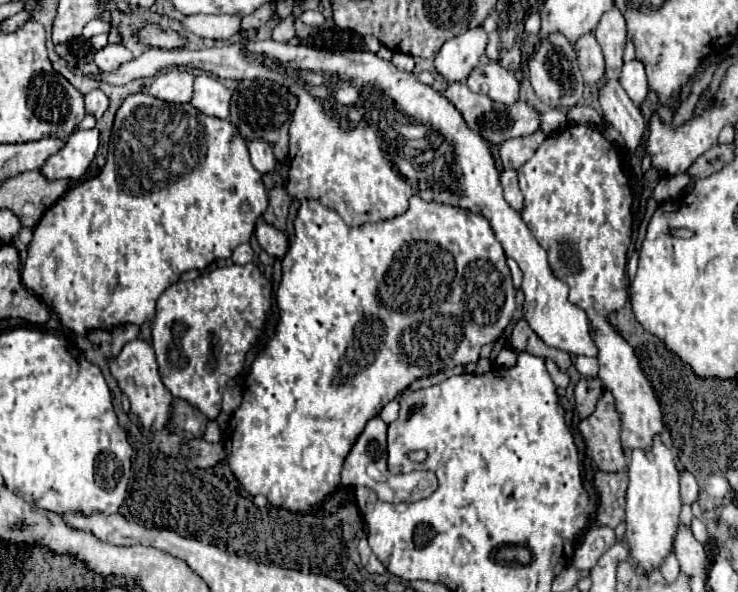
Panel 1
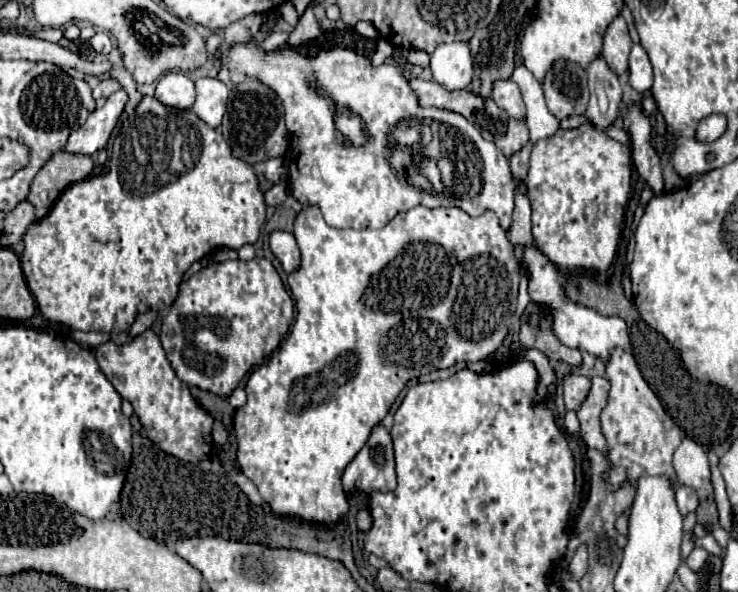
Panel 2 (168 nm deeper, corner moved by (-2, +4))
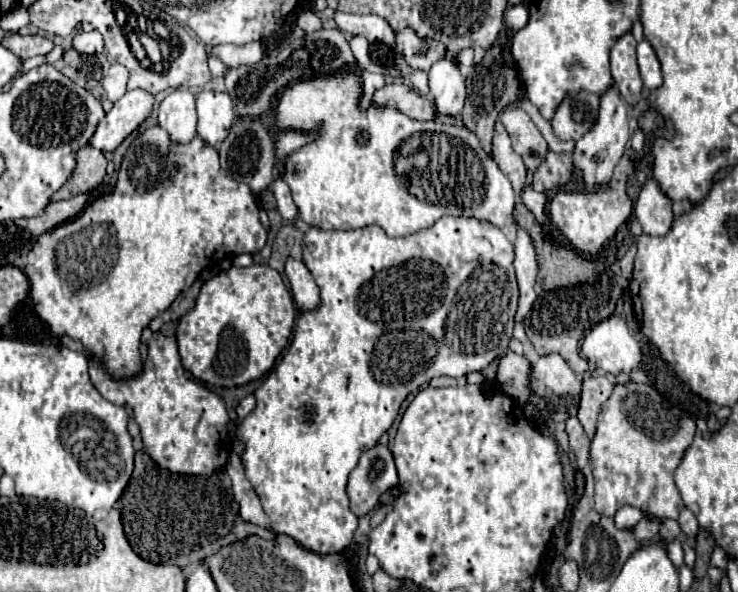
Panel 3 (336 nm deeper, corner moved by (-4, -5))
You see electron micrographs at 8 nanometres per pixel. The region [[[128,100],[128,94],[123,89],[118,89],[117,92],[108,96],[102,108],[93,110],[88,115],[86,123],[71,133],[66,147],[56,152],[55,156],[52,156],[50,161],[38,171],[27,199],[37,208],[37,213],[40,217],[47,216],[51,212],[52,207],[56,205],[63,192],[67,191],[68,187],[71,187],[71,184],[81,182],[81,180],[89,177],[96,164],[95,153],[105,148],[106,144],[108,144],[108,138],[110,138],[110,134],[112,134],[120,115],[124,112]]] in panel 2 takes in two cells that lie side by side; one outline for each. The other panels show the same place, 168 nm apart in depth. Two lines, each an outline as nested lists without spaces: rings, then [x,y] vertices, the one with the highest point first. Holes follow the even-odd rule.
[[[123,89],[108,96],[102,108],[93,110],[86,123],[71,133],[64,151],[94,156],[105,148],[128,100],[128,94]]]
[[[60,150],[52,156],[35,176],[31,185],[30,201],[40,217],[47,216],[52,207],[71,184],[89,177],[95,165],[93,155]]]

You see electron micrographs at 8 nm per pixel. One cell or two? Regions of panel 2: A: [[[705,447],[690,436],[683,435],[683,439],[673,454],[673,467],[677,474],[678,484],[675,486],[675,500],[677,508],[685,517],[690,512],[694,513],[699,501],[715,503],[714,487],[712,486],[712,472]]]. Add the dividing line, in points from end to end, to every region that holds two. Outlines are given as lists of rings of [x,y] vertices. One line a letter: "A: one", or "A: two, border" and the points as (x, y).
A: two, border (678, 484), (691, 487), (699, 500)

